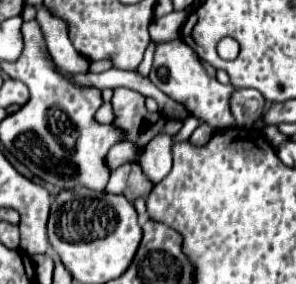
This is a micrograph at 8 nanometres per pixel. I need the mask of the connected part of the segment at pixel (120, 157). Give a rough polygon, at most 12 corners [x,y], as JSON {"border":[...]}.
{"border":[[117,143],[109,149],[105,163],[115,169],[135,163],[141,149],[133,143]]}

